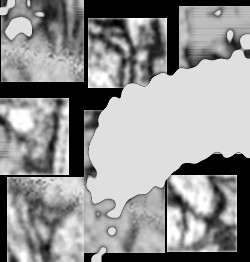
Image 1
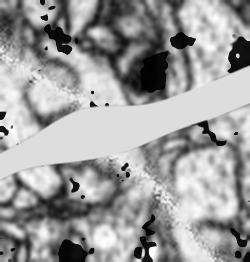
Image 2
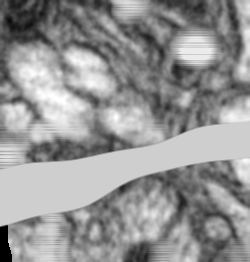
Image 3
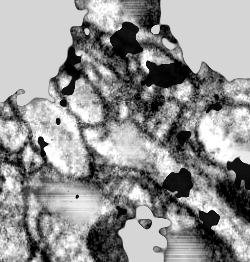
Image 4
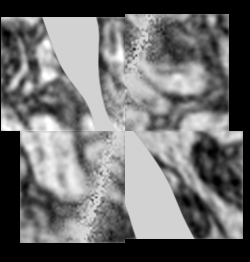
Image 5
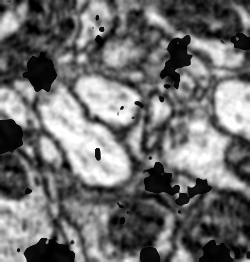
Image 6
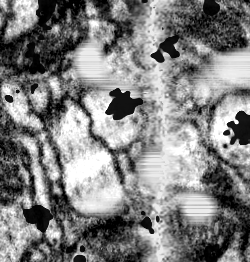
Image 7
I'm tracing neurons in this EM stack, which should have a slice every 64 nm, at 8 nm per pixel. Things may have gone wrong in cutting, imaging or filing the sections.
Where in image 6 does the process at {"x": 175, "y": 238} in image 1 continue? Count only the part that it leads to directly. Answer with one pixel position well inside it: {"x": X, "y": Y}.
{"x": 8, "y": 101}

